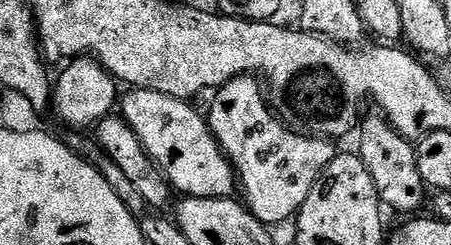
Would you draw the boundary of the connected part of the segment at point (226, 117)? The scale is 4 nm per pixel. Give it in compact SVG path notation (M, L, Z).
M245 75L236 78L227 87L215 90L212 101L212 110L207 110L206 116L208 125L212 129L212 134L216 136L220 150L226 154L232 162L233 169L236 170L238 178L238 189L242 196L243 204L247 205L248 210L260 220L263 225L275 227L283 221L291 222L299 213L302 203L306 203L306 195L310 195L310 187L326 171L326 167L338 152L337 146L326 137L313 137L297 133L281 123L274 116L271 108L263 100L260 101L256 96L261 96L262 89L258 84L257 78L252 75Z

